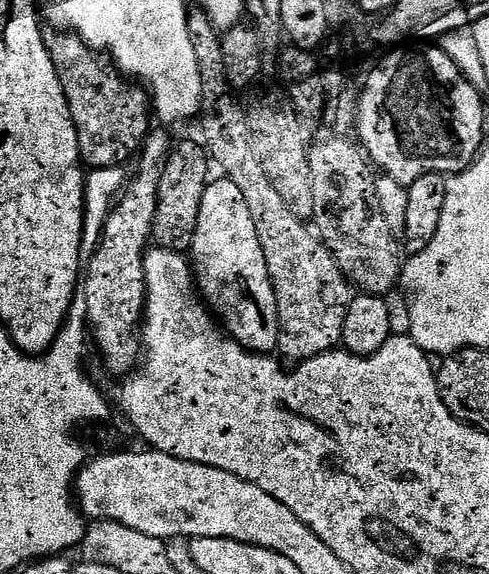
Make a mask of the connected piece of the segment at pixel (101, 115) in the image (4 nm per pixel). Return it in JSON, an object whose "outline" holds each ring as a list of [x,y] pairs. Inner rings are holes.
{"outline":[[[81,58],[71,63],[69,70],[62,69],[60,91],[77,130],[77,146],[81,149],[84,165],[93,170],[107,170],[125,164],[133,153],[134,157],[142,149],[151,130],[149,106],[137,94],[137,88],[116,69],[100,66],[96,62],[98,59],[93,58]]]}

